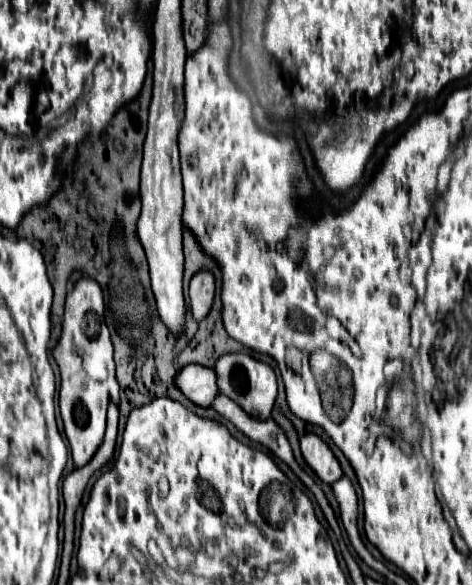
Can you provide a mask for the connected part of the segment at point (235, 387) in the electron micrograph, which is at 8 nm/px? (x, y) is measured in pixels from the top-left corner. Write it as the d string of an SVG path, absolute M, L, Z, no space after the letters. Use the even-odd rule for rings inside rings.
M231 353L231 355L221 355L213 371L217 375L217 387L221 395L237 401L237 405L241 405L241 409L245 409L245 413L249 413L251 417L255 417L257 413L257 419L261 421L269 419L277 397L277 377L267 363L257 361L247 353Z

